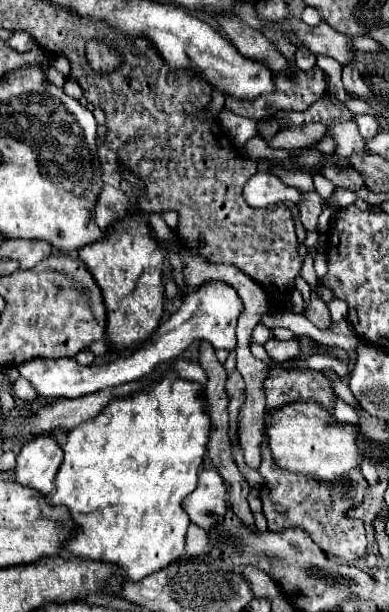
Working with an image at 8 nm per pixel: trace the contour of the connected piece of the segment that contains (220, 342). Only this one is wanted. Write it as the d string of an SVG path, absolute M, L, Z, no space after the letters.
M209 280L201 284L197 290L183 294L179 310L161 324L155 334L151 336L145 346L139 346L131 356L115 358L103 366L81 366L75 362L75 358L33 358L21 366L17 366L19 374L27 378L37 394L41 398L79 398L81 394L93 394L101 388L113 388L137 378L143 378L145 374L151 374L157 366L177 358L193 340L207 340L215 348L233 350L235 348L235 326L243 312L243 302L237 294L237 290L223 280Z

